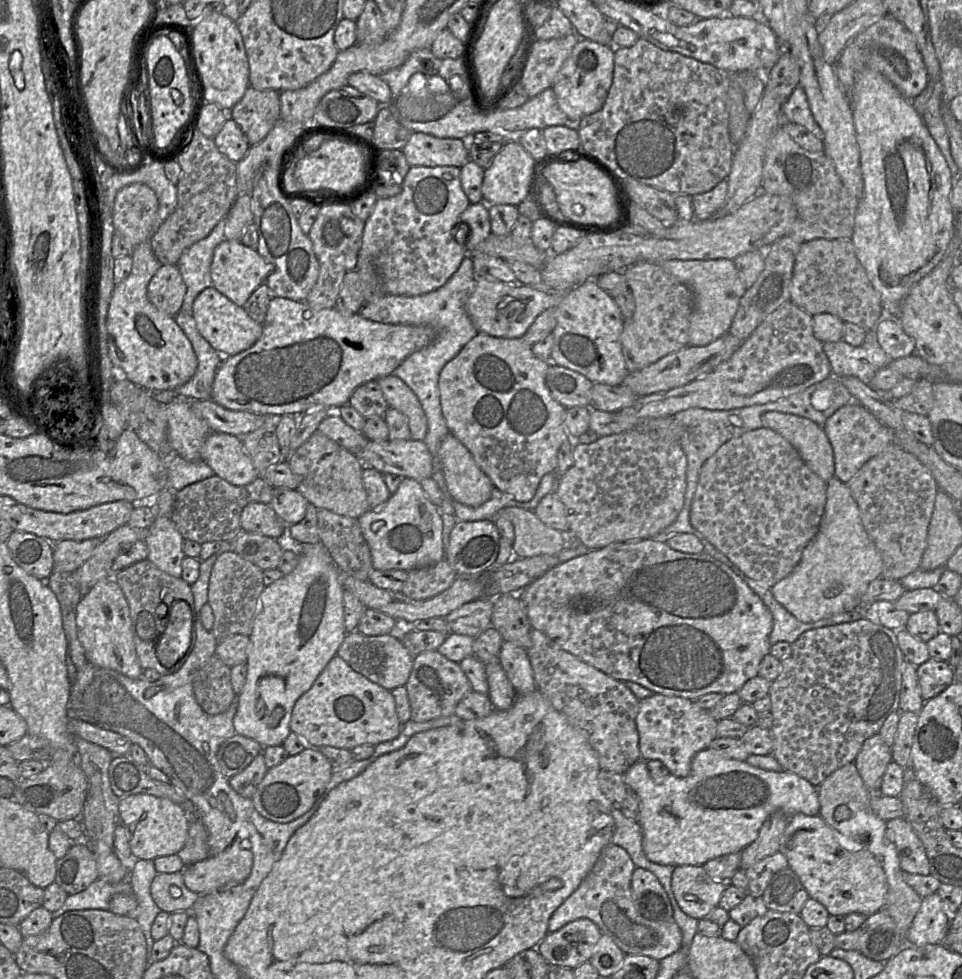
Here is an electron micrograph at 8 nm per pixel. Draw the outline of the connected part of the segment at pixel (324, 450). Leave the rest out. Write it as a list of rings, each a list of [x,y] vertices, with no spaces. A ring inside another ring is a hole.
[[[318,430],[286,459],[298,477],[297,491],[316,508],[358,519],[370,510],[362,481],[363,463],[347,449]]]

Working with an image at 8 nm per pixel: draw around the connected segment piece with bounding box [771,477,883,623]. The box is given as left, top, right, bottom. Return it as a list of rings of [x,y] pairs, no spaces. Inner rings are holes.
[[[837,477],[827,482],[827,498],[819,530],[803,551],[794,570],[771,587],[775,599],[801,622],[815,622],[835,614],[861,609],[861,597],[869,584],[882,576],[881,555],[870,539],[861,519],[859,507],[849,487]]]

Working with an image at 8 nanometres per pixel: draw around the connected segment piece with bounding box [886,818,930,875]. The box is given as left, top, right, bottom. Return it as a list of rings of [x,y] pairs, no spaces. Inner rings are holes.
[[[904,818],[890,819],[887,823],[889,839],[895,844],[900,868],[905,873],[929,875],[930,865],[925,848]]]

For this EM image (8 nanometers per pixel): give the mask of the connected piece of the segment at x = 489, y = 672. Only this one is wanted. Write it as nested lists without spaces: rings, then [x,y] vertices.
[[[491,662],[484,665],[489,685],[488,696],[494,708],[508,710],[516,700],[516,689],[508,679],[500,662]]]

